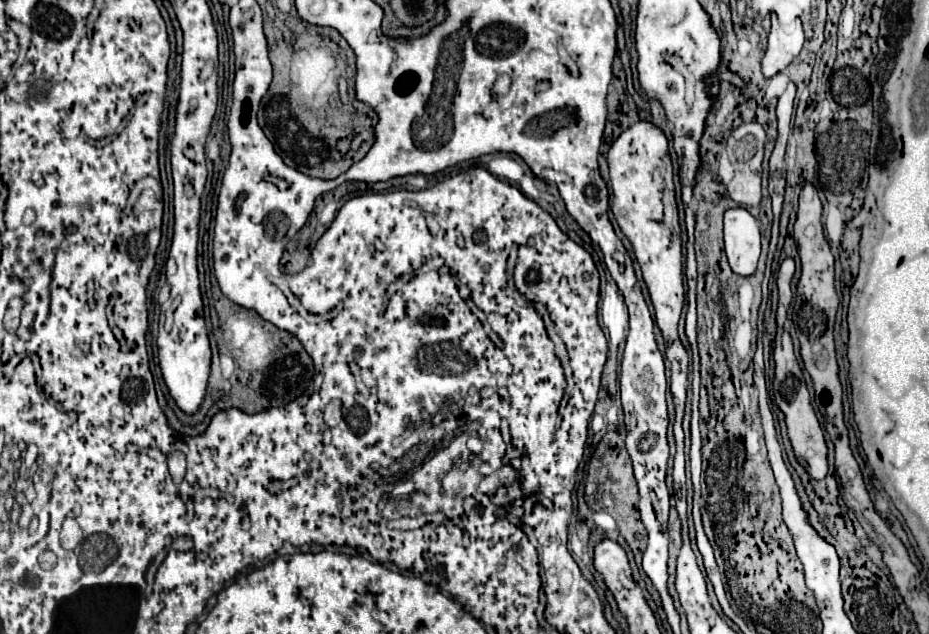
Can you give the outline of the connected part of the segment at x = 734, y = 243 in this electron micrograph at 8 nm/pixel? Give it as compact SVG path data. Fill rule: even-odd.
M725 211L725 251L733 273L755 273L761 253L761 233L749 211Z

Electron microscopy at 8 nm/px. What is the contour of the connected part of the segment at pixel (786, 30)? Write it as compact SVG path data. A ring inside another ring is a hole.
M771 13L771 35L763 59L795 59L805 43L801 19L789 25L781 25L775 13Z

